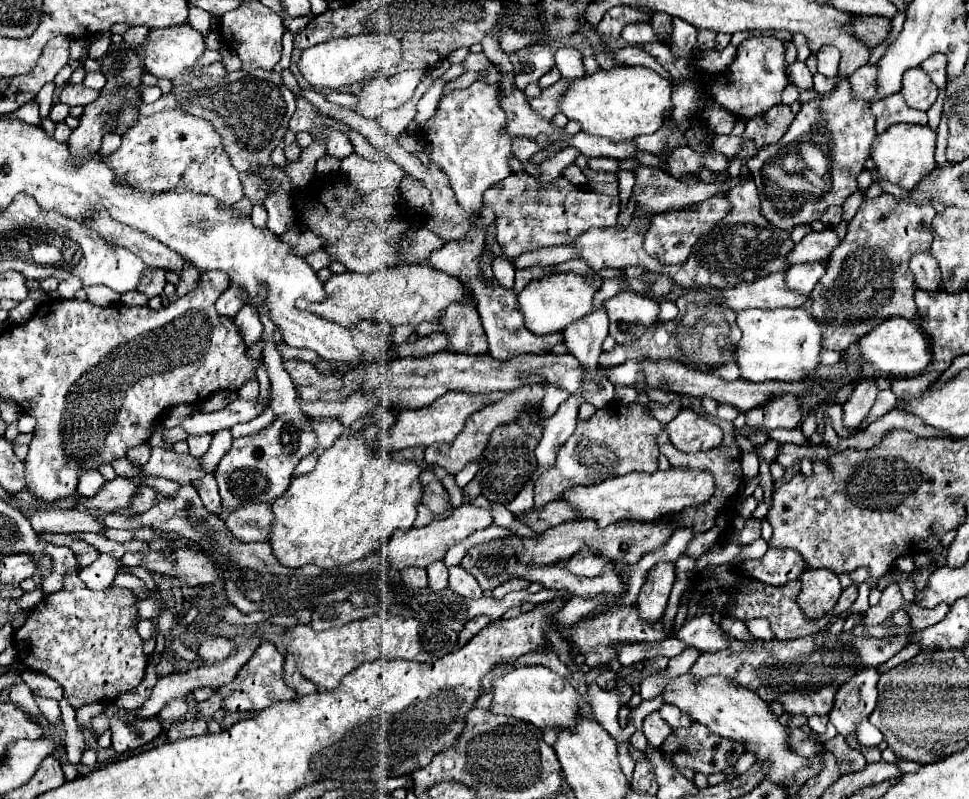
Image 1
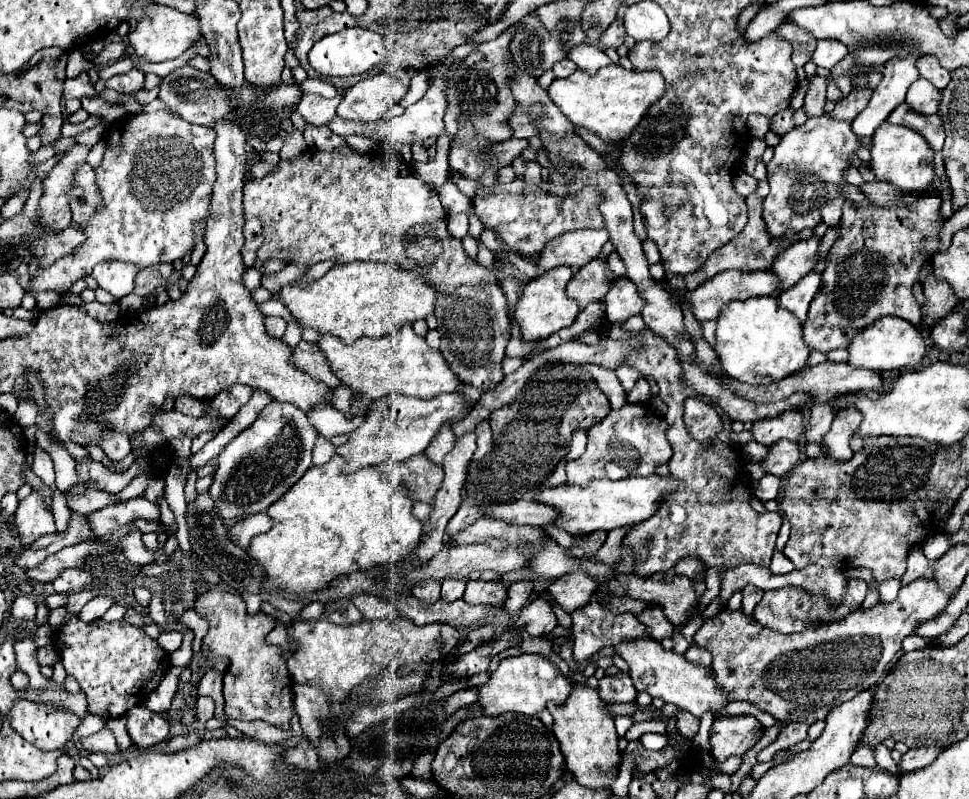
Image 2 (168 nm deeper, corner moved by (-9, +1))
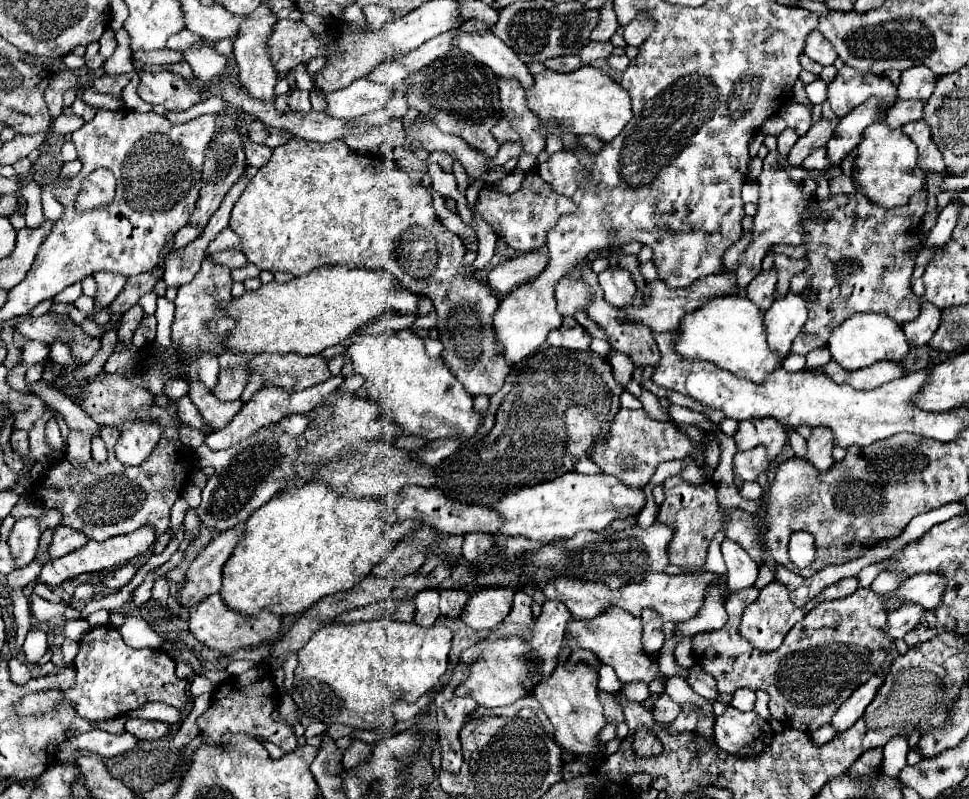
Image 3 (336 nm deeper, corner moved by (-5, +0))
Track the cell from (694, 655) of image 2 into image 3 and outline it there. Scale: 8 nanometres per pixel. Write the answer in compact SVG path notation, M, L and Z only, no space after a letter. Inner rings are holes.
M693 665L691 667L691 679L689 679L689 685L695 693L699 693L701 697L705 697L707 701L715 701L719 697L719 691L717 691L717 685L715 685L715 679L705 673L699 665Z

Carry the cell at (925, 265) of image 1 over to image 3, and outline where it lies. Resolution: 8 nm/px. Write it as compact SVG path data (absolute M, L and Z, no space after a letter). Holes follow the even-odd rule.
M923 301L921 305L921 315L915 319L915 321L909 321L909 323L903 323L901 329L905 333L905 339L909 345L915 345L915 347L921 347L921 345L927 345L929 339L933 337L933 333L937 331L941 323L941 311Z

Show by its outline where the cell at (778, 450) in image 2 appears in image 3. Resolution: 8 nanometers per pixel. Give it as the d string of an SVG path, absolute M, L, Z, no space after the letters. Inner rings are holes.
M755 447L743 453L735 453L733 457L733 473L741 481L755 481L755 477L763 471L767 471L769 461L765 447Z

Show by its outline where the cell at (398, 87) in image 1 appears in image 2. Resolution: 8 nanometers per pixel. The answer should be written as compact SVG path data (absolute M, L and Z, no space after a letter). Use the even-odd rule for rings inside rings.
M385 72L369 76L345 92L337 106L337 114L339 118L353 122L381 120L389 106L399 104L405 98L407 90L407 84Z

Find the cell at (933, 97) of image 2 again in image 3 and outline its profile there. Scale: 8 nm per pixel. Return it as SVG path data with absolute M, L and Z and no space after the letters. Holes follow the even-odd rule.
M897 99L897 103L887 111L885 123L889 127L893 127L893 129L899 129L905 123L919 121L921 115L923 115L923 101L903 101L903 99Z

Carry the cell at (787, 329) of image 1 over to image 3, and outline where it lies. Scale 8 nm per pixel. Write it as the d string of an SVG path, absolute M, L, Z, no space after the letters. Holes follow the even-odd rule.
M739 293L727 297L713 297L697 311L685 315L679 323L673 347L685 359L715 363L717 367L731 371L737 377L751 379L755 383L761 383L765 375L781 365L781 361L769 351L763 313L757 305L753 305L745 295Z

